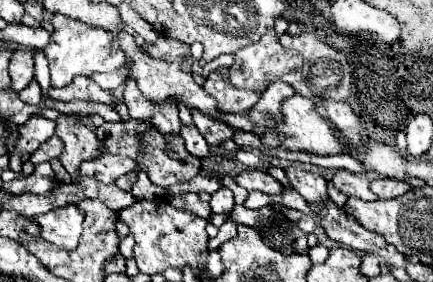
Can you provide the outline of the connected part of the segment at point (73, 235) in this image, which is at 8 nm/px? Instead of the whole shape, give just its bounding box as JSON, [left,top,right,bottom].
[36,205,84,249]

